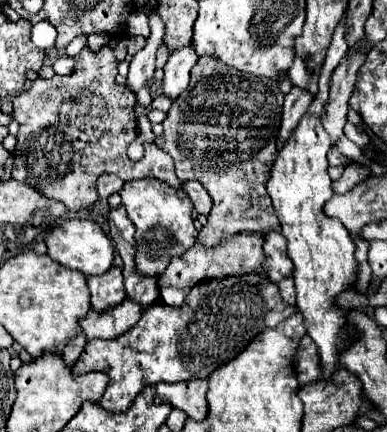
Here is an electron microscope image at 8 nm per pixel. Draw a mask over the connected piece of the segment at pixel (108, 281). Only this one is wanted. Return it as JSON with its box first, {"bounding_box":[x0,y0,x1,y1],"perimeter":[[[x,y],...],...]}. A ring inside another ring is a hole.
{"bounding_box":[87,266,125,312],"perimeter":[[[111,266],[101,276],[87,278],[87,286],[91,292],[91,308],[95,312],[105,312],[107,308],[113,308],[125,300],[123,274],[117,266]]]}

